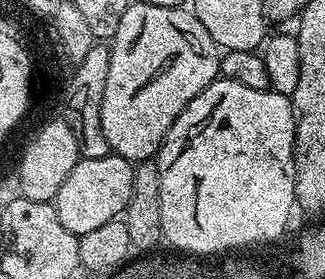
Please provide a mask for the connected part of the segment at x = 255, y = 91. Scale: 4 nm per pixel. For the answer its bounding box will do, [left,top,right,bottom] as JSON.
[155,76,297,256]

